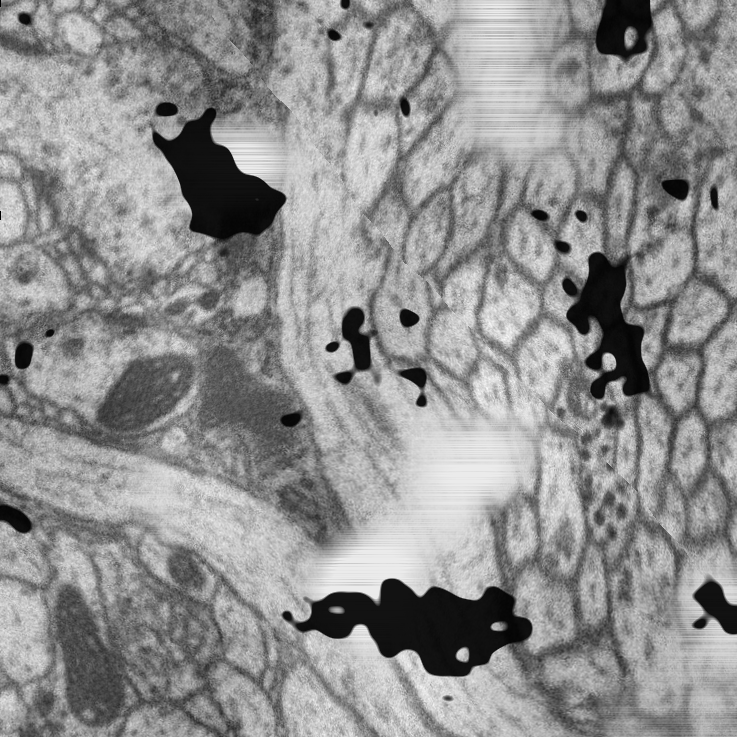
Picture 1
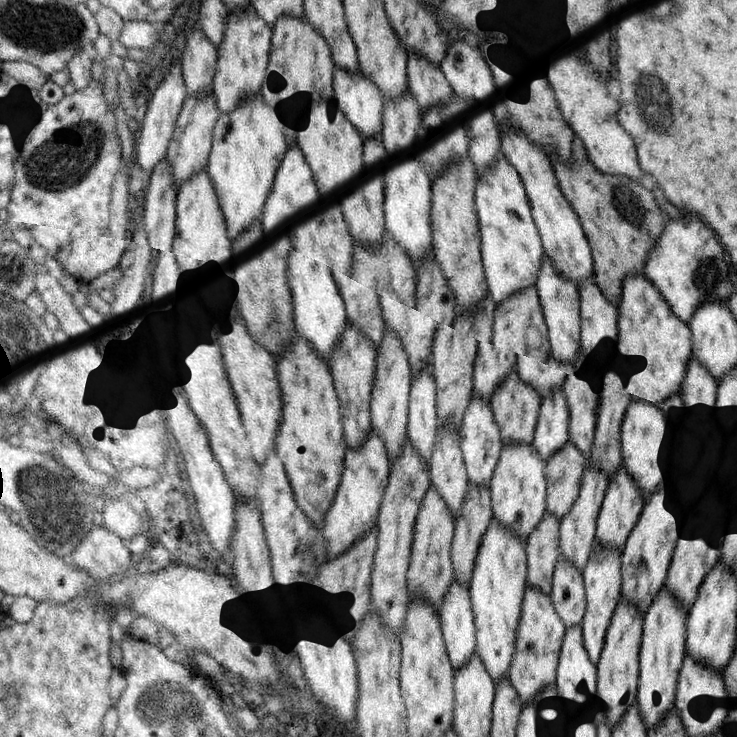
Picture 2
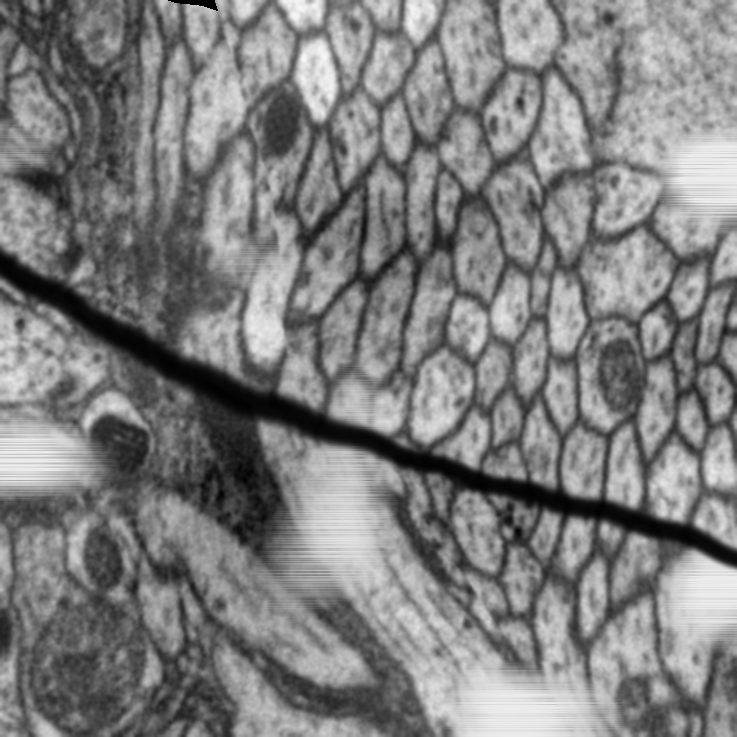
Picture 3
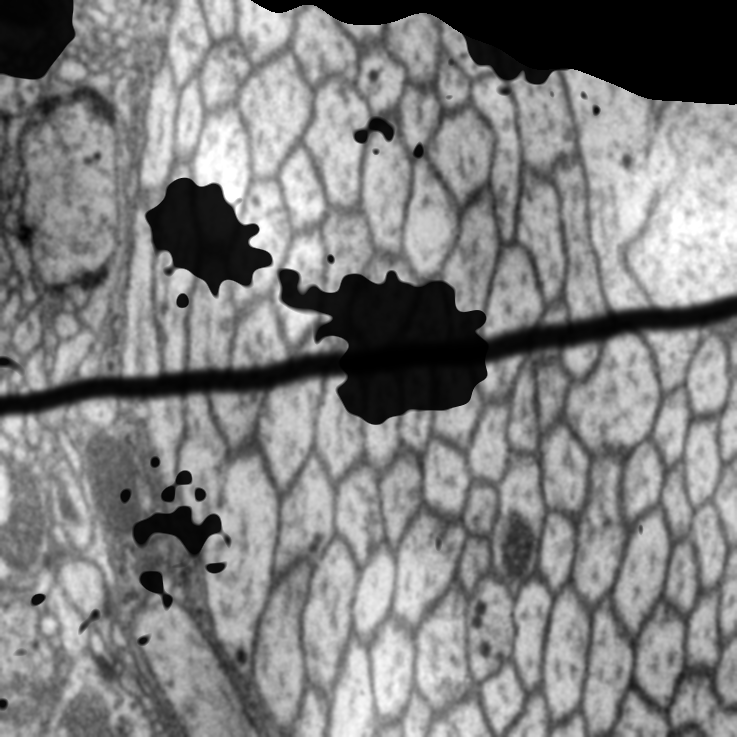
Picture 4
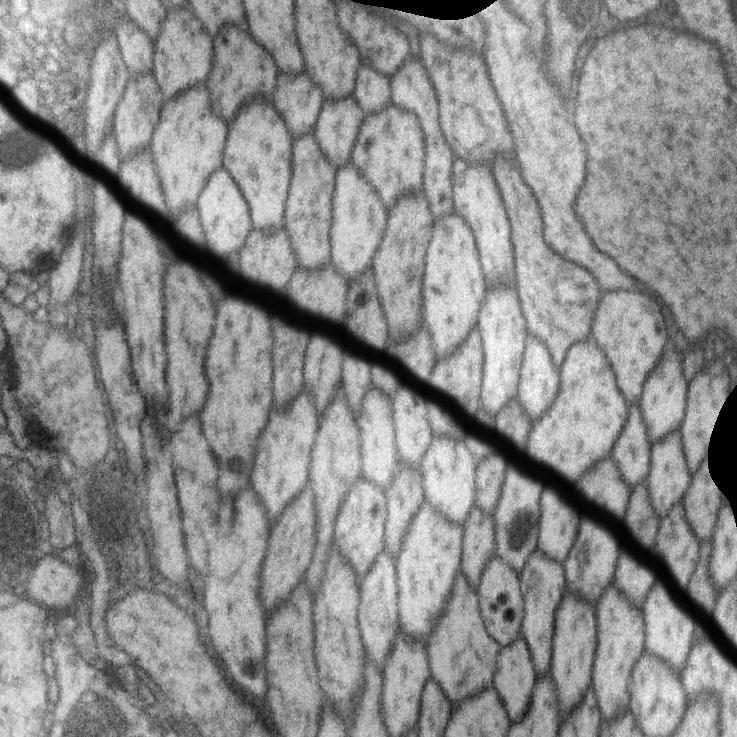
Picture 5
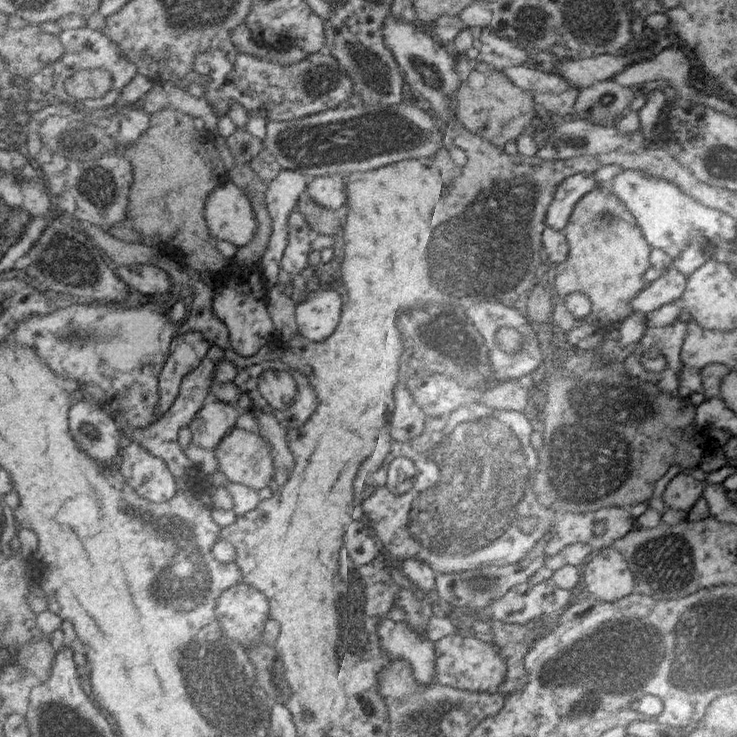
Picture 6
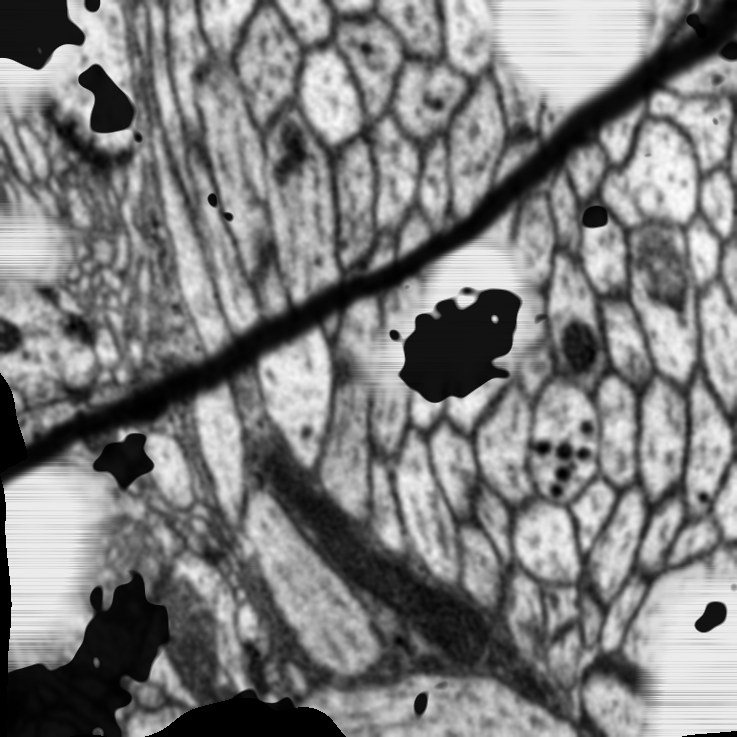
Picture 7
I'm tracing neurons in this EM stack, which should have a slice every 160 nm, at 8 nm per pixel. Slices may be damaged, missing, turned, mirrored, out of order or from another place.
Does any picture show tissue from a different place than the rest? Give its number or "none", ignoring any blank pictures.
6

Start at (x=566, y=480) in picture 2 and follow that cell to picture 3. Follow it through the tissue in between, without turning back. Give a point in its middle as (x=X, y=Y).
(x=495, y=369)

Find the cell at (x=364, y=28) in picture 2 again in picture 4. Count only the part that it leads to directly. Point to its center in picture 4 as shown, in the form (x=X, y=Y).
(x=413, y=36)

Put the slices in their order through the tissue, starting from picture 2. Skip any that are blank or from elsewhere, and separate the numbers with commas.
2, 5, 4, 7, 3, 1

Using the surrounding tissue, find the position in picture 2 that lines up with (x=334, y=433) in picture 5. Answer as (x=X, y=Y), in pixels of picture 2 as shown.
(x=402, y=422)

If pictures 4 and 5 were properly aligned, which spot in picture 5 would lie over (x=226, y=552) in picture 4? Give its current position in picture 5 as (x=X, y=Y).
(x=228, y=549)

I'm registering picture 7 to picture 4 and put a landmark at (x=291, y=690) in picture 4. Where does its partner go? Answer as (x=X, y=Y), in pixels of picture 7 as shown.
(x=371, y=545)

